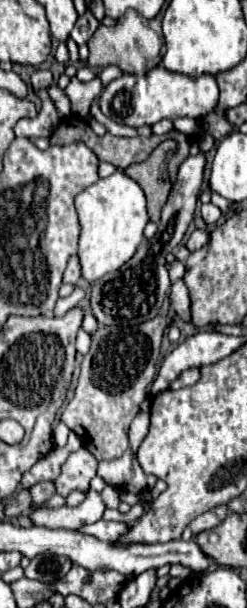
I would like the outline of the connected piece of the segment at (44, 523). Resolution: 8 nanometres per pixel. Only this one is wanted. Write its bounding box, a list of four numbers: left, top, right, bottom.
[30,491,106,529]

